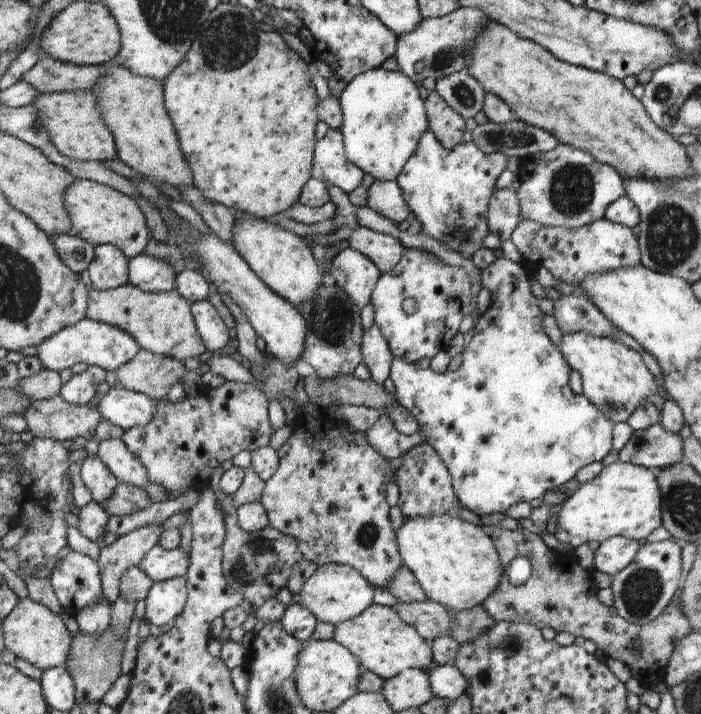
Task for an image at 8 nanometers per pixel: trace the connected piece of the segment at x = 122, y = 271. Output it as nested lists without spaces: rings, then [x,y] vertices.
[[[114,244],[98,245],[97,259],[86,275],[91,286],[113,290],[131,284],[131,262],[128,254]]]

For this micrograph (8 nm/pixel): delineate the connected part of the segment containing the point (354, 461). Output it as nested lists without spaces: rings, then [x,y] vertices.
[[[296,406],[296,414],[304,416],[302,426],[292,425],[293,432],[290,438],[278,449],[279,466],[273,478],[265,483],[260,503],[265,506],[269,516],[269,527],[278,530],[281,534],[292,536],[298,542],[298,553],[305,560],[313,564],[326,565],[329,563],[337,563],[350,566],[360,572],[365,580],[373,587],[385,588],[390,584],[390,580],[402,568],[402,560],[398,554],[398,544],[396,544],[397,536],[394,536],[394,530],[390,528],[390,520],[388,520],[388,510],[390,506],[386,504],[384,498],[384,484],[392,483],[397,480],[397,470],[392,472],[390,460],[386,460],[384,456],[369,442],[366,431],[357,431],[356,429],[348,428],[344,420],[337,421],[336,416],[320,407],[312,407],[308,409],[305,406]]]

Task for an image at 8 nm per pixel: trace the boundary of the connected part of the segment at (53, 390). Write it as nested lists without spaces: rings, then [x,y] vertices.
[[[45,369],[31,378],[24,378],[19,383],[20,392],[33,401],[56,398],[62,395],[65,386],[59,373]]]

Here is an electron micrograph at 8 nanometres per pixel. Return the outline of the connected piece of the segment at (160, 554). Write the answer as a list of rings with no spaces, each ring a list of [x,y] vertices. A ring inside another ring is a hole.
[[[158,545],[150,552],[140,568],[154,580],[154,582],[166,582],[182,576],[189,575],[191,568],[191,554],[184,548],[176,550],[164,549]]]

